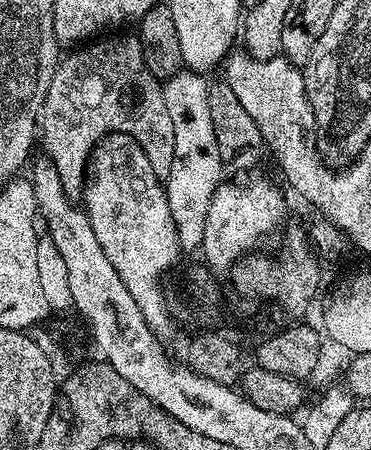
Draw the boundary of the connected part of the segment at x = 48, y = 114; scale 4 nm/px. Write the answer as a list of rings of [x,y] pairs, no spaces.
[[[138,36],[103,40],[107,39],[99,39],[68,52],[71,54],[68,57],[66,54],[55,66],[55,74],[45,95],[41,114],[41,145],[43,141],[44,147],[42,150],[57,167],[57,175],[68,195],[78,194],[84,188],[91,153],[108,133],[124,133],[133,138],[141,147],[141,151],[145,151],[149,167],[153,167],[160,179],[166,179],[170,175],[170,168],[175,160],[173,124],[165,103],[164,86],[149,71],[143,58],[143,45]]]

